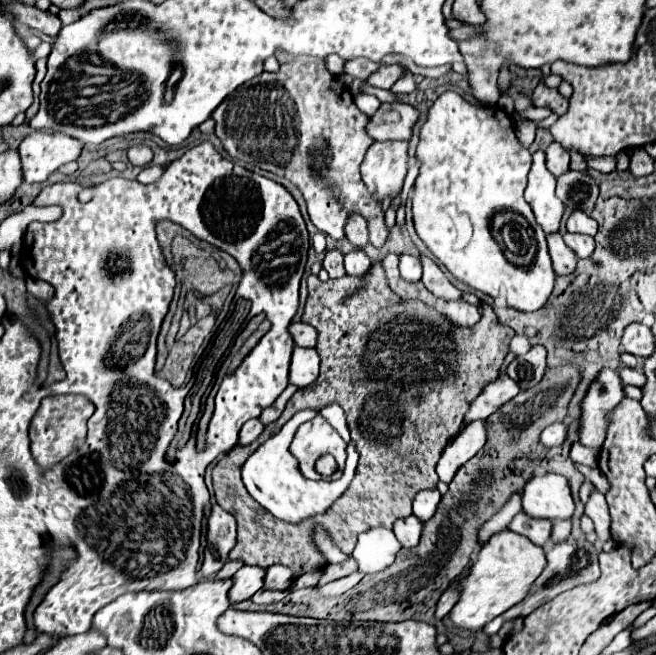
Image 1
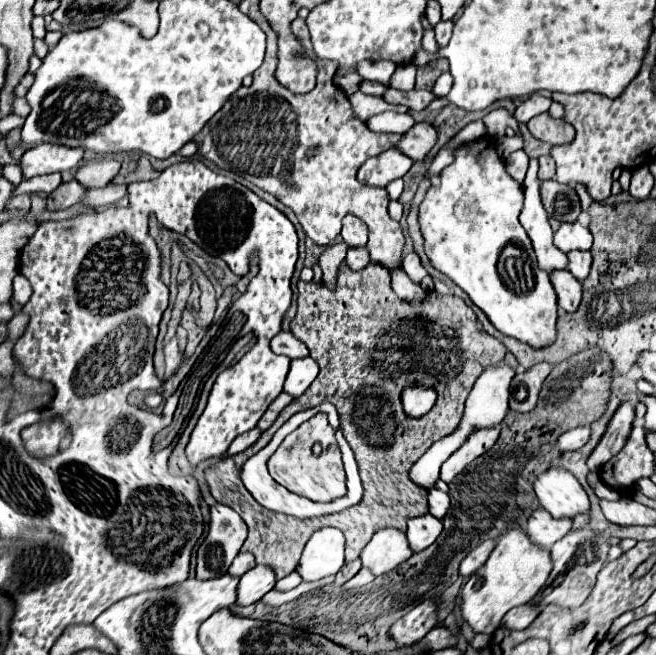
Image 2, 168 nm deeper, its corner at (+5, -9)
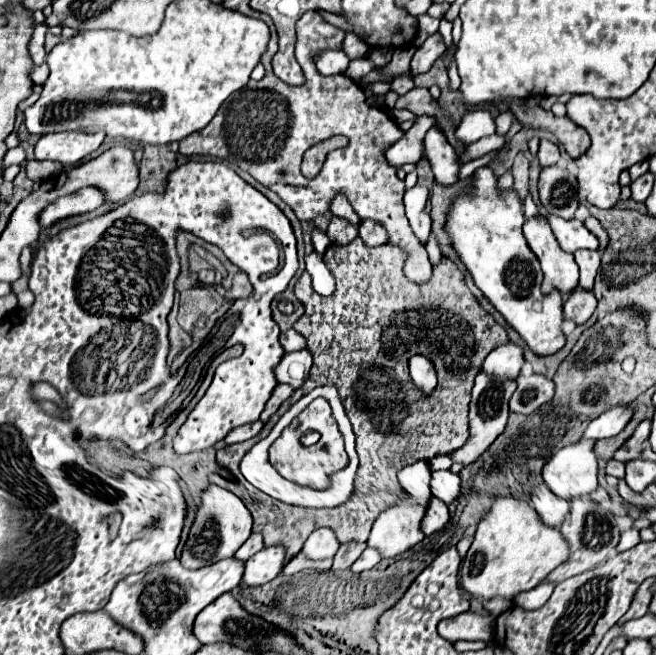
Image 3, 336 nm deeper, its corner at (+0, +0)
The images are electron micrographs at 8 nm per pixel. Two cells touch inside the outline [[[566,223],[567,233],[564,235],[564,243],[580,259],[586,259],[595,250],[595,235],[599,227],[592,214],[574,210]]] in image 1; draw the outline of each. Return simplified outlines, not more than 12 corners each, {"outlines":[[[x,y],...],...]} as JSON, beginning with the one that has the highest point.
{"outlines":[[[574,210],[567,233],[595,236],[599,227],[592,214]],[[566,233],[563,239],[580,259],[595,250],[595,236]]]}

